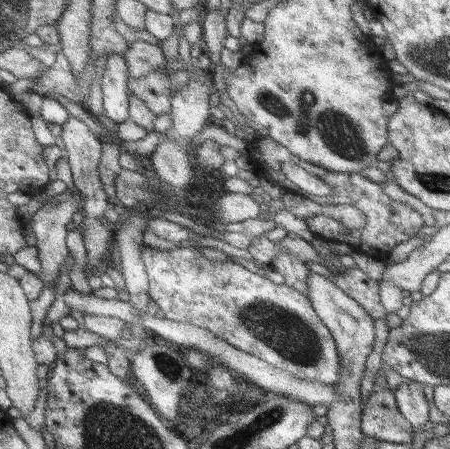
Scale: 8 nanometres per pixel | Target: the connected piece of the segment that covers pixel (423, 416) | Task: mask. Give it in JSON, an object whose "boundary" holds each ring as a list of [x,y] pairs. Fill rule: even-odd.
{"boundary":[[[411,380],[411,382],[402,383],[393,391],[401,416],[419,431],[430,422],[428,401],[424,397],[423,387],[419,382]]]}

